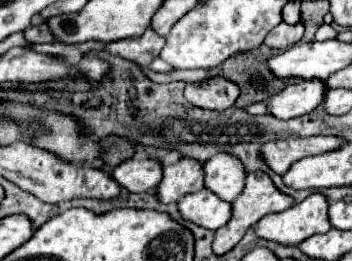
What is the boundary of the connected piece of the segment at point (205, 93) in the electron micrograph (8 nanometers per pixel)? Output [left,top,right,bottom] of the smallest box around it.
[185,75,239,109]

